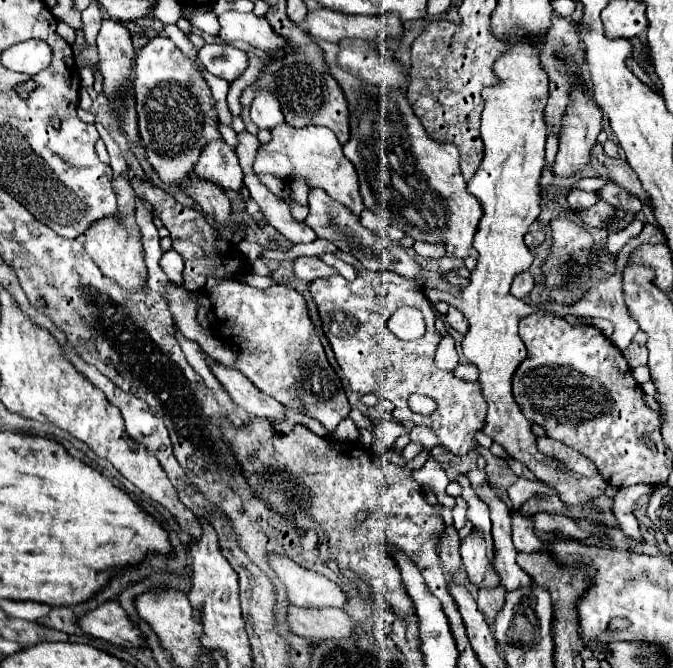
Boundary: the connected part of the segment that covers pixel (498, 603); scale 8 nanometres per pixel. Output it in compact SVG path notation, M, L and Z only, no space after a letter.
M500 584L496 588L480 588L476 602L480 612L486 614L486 620L492 622L504 604L504 588Z

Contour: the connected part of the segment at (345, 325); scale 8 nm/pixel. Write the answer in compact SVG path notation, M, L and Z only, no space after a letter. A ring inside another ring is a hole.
M336 252L336 256L360 270L356 280L348 282L340 274L332 278L318 278L310 284L310 292L320 310L324 334L328 336L334 348L336 362L340 364L350 388L358 394L374 392L382 398L392 400L396 406L396 420L412 420L416 424L430 426L444 448L448 448L456 456L466 456L478 446L474 434L484 426L486 400L478 382L458 380L454 372L438 370L434 366L436 344L442 340L442 336L434 328L434 310L432 306L428 306L420 284L390 270L364 270L360 262L354 260L354 256L348 256L346 252ZM402 306L418 308L422 312L426 322L426 334L422 338L406 342L390 332L388 318ZM410 394L424 394L432 398L438 404L438 416L414 414L408 406Z

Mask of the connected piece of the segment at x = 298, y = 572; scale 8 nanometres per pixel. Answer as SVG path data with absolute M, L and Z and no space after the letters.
M270 556L270 566L278 574L278 578L284 582L288 590L288 600L294 606L342 608L348 602L348 596L342 592L342 588L336 582L328 580L326 576L314 570L308 570L296 564L290 558Z

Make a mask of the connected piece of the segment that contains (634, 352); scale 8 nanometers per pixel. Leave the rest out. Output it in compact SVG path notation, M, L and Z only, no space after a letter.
M632 342L622 354L624 354L624 358L628 360L628 366L630 366L630 368L642 366L642 364L646 364L646 360L648 360L648 350L646 350L644 346L634 344L634 342Z

